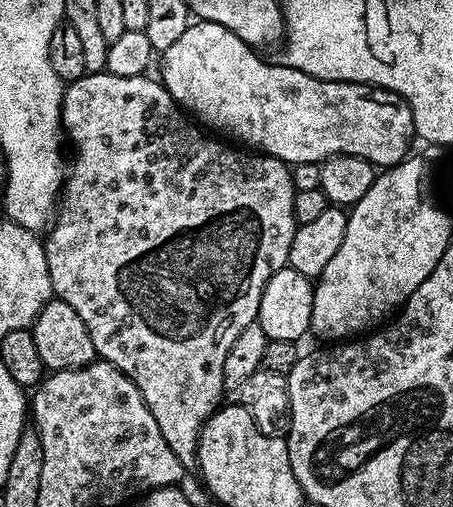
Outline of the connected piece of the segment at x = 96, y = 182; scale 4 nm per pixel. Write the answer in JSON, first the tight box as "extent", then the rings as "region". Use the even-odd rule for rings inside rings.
{"extent":[43,71,298,471],"region":[[[102,71],[86,73],[85,76],[75,78],[65,85],[61,104],[61,128],[68,144],[69,141],[73,144],[73,161],[71,157],[71,164],[63,182],[63,192],[59,197],[59,208],[55,213],[55,224],[44,234],[43,244],[47,255],[47,271],[51,275],[53,297],[58,301],[66,301],[75,310],[75,315],[83,319],[83,327],[87,327],[87,335],[91,335],[91,343],[95,347],[97,357],[123,371],[123,375],[127,375],[127,379],[135,383],[151,415],[155,415],[155,423],[159,423],[159,431],[163,431],[167,447],[175,451],[175,459],[179,459],[186,471],[193,471],[197,469],[197,444],[201,431],[205,428],[206,421],[221,408],[221,396],[226,396],[227,393],[223,383],[223,362],[227,360],[227,351],[231,351],[231,343],[235,343],[243,327],[256,322],[259,303],[263,299],[263,291],[271,275],[289,264],[291,239],[298,227],[295,219],[297,190],[293,188],[290,166],[284,161],[260,151],[246,151],[244,148],[234,147],[210,135],[200,124],[194,123],[186,116],[160,80],[153,78],[152,81],[151,78],[149,75],[132,77],[111,75]]]}

